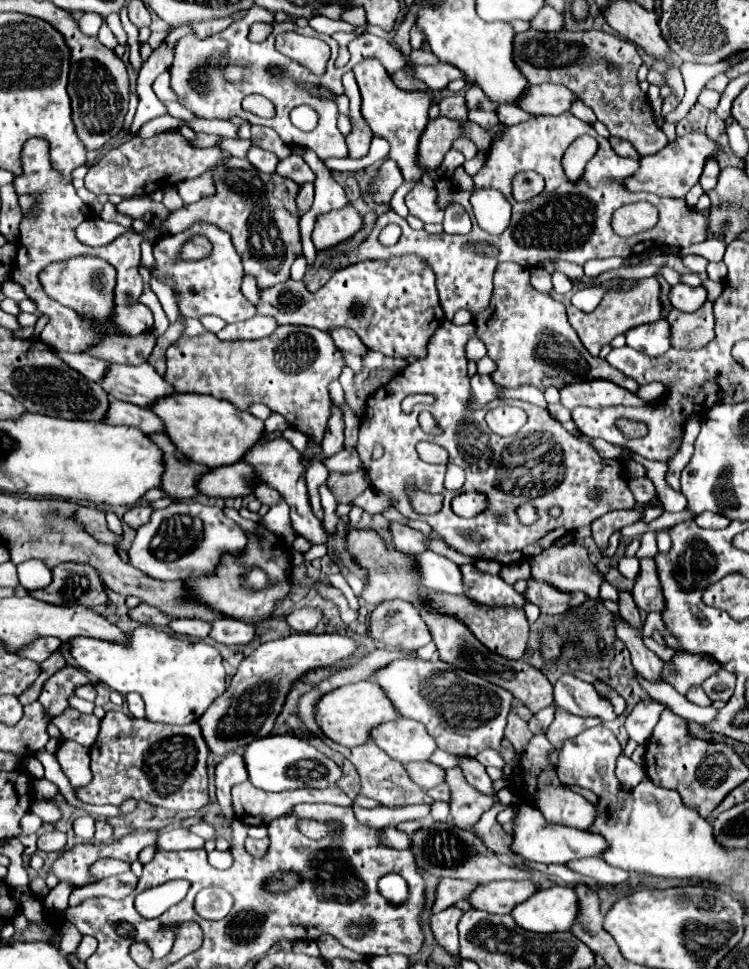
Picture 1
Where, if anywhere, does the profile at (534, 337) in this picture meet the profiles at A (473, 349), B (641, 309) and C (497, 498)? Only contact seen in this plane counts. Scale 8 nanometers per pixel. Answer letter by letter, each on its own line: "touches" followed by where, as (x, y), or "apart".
A: touches (483, 342)
B: touches (577, 334)
C: touches (475, 326)

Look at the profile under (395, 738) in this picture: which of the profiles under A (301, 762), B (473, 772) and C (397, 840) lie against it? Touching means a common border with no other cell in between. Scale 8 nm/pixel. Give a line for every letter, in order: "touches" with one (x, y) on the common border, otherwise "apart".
A: apart
B: apart
C: apart

